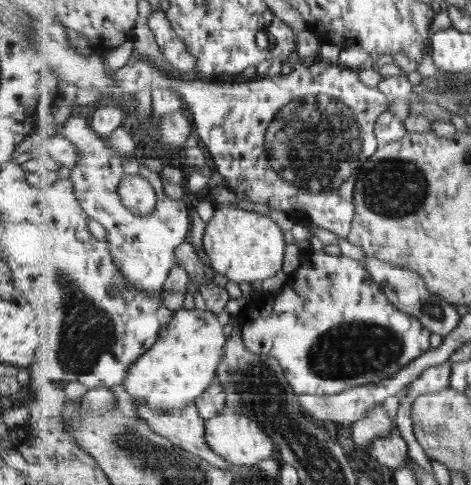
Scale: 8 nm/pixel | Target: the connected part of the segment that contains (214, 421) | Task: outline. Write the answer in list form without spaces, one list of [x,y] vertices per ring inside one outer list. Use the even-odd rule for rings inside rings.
[[[224,411],[215,418],[206,419],[206,435],[208,445],[219,456],[233,464],[254,467],[261,460],[277,457],[277,444],[266,433],[258,422],[248,416],[232,411]]]

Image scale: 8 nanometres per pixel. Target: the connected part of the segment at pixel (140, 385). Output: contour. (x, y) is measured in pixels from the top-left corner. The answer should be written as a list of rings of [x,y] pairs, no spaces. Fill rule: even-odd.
[[[179,309],[159,336],[151,350],[147,351],[127,372],[123,384],[133,403],[147,402],[149,408],[168,413],[190,407],[210,388],[218,376],[219,363],[226,351],[225,326],[210,311]]]

